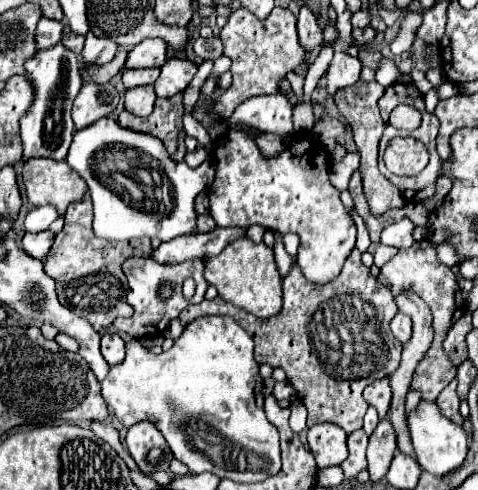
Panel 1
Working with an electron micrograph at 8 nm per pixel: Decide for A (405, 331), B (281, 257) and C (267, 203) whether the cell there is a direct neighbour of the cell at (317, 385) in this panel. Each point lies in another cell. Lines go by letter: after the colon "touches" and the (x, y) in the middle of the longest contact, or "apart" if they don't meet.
A: touches (391, 331)
B: touches (288, 272)
C: touches (327, 281)

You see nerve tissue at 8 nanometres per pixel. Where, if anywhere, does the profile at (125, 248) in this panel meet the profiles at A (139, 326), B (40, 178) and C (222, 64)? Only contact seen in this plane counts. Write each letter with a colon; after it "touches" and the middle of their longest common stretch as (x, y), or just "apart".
A: touches (123, 271)
B: touches (74, 202)
C: apart

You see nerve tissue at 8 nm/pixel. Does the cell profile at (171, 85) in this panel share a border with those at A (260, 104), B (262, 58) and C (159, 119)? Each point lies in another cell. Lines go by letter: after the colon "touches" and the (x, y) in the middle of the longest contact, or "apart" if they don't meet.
A: apart
B: apart
C: touches (171, 95)

